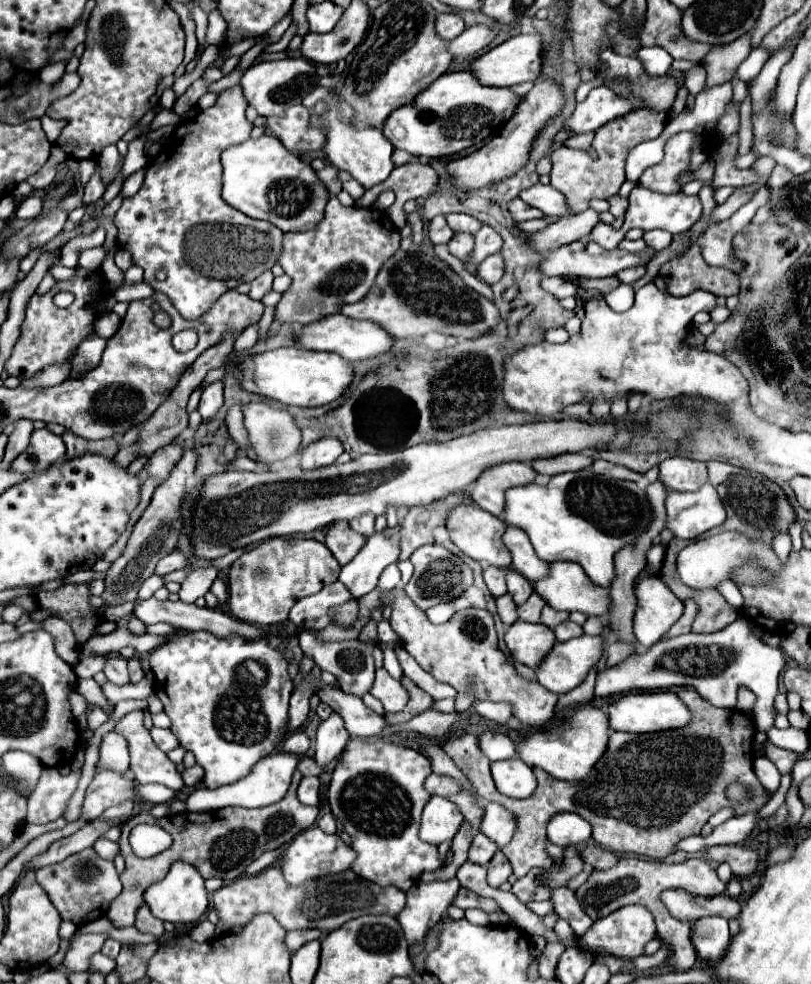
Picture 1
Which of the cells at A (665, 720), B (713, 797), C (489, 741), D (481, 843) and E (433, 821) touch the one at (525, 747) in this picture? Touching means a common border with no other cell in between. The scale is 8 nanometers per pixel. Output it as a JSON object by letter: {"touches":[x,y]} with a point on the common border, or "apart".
{"A":{"touches":[608,721]},"B":{"touches":[576,781]},"C":{"touches":[516,748]},"D":"apart","E":"apart"}

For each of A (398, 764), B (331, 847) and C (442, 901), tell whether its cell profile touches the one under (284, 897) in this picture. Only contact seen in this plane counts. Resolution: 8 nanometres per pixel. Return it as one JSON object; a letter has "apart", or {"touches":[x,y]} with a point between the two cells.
{"A":{"touches":[375,882]},"B":{"touches":[307,878]},"C":{"touches":[404,905]}}

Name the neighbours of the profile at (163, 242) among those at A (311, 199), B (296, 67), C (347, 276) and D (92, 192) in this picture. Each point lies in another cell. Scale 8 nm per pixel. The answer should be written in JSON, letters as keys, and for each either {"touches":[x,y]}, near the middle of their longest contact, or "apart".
{"A":{"touches":[233,206]},"B":{"touches":[243,94]},"C":{"touches":[282,247]},"D":"apart"}

